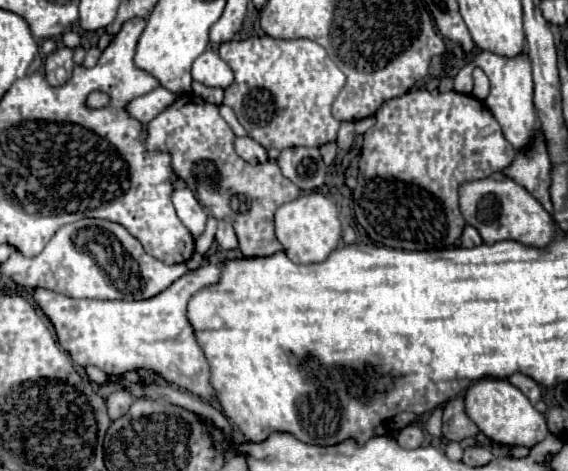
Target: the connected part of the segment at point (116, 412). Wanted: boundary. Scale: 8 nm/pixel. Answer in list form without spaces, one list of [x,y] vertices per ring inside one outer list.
[[[116,389],[114,393],[110,393],[110,397],[106,399],[110,419],[114,421],[114,419],[126,415],[128,409],[130,409],[130,405],[132,405],[132,401],[134,401],[134,397],[132,397],[130,391],[126,391],[126,389]]]

